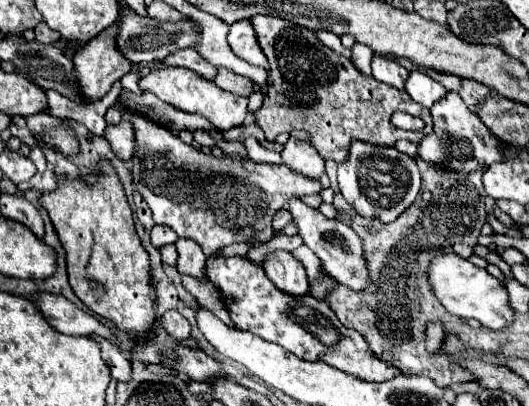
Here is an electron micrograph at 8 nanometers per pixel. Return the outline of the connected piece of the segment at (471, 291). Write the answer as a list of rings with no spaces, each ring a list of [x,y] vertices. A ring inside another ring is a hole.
[[[441,255],[435,257],[429,265],[429,283],[441,301],[441,305],[461,317],[461,319],[477,319],[483,327],[501,331],[505,327],[513,325],[513,309],[509,303],[509,293],[501,285],[501,281],[493,275],[489,275],[485,269],[475,267],[467,259],[461,259],[457,255]]]

